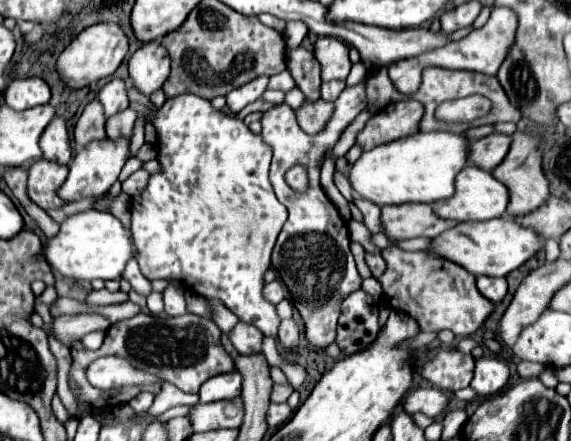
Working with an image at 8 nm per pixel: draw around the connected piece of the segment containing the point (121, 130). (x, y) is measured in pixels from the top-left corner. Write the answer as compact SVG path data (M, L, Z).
M131 107L125 109L125 113L117 113L117 117L107 119L107 137L111 141L131 139L135 121L137 121L137 113Z

